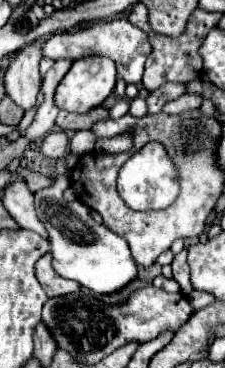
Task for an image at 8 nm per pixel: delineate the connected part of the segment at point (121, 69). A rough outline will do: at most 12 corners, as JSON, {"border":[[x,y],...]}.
{"border":[[127,18],[51,34],[47,58],[107,56],[139,84],[151,52]]}

